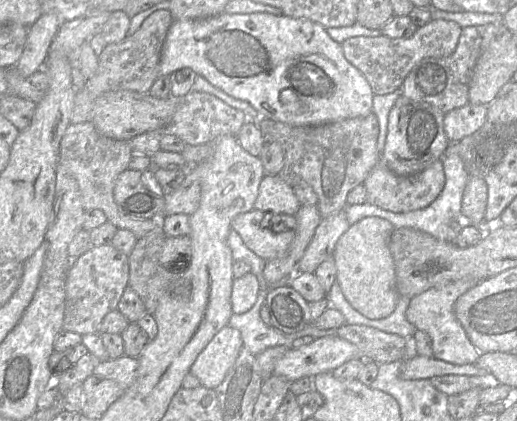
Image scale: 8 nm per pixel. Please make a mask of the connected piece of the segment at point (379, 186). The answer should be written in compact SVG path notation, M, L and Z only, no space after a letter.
M439 159L420 173L399 176L380 161L366 177L363 184L367 191L367 202L370 204L394 213L414 211L427 207L440 195L445 185L444 167Z

